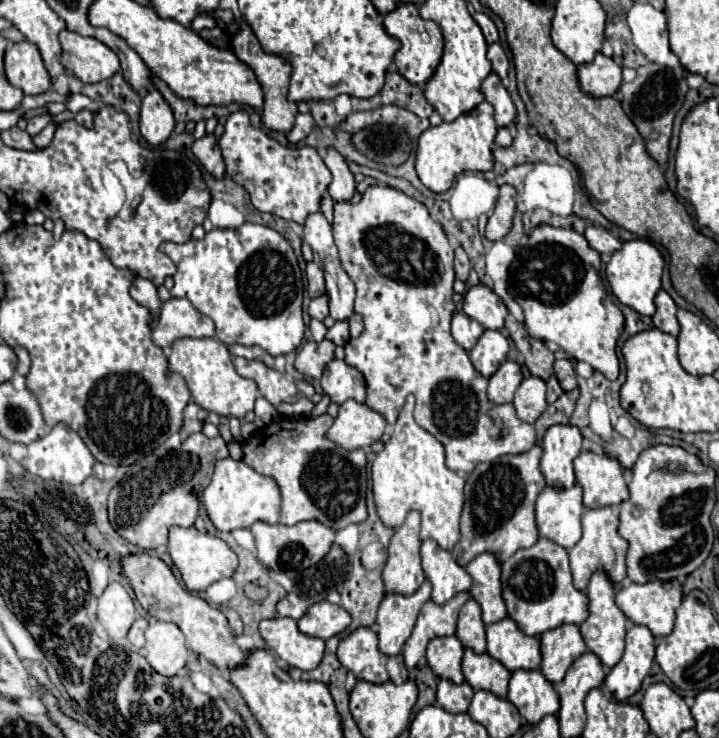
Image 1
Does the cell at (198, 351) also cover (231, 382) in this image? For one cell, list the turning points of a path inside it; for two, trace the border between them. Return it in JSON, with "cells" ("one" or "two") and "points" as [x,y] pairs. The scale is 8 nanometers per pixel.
{"cells":"one","points":[[200,361],[210,368]]}

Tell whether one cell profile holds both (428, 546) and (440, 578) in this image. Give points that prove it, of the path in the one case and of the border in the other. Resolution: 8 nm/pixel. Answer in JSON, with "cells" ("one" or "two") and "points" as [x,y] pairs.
{"cells":"one","points":[[437,576]]}

